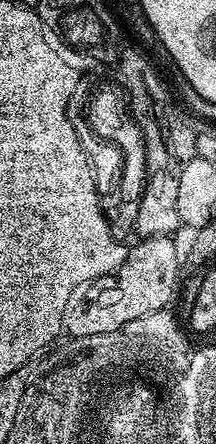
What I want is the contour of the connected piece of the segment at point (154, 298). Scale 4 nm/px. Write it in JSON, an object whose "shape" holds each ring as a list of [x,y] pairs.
{"shape":[[[159,236],[135,241],[135,246],[131,245],[126,251],[124,264],[120,264],[109,281],[102,284],[107,286],[99,285],[90,306],[79,312],[79,322],[70,320],[65,323],[65,333],[70,333],[71,339],[117,334],[122,331],[124,324],[128,324],[128,320],[137,320],[140,316],[148,316],[148,312],[167,309],[180,290],[180,250],[178,254],[174,240],[170,236]]]}

